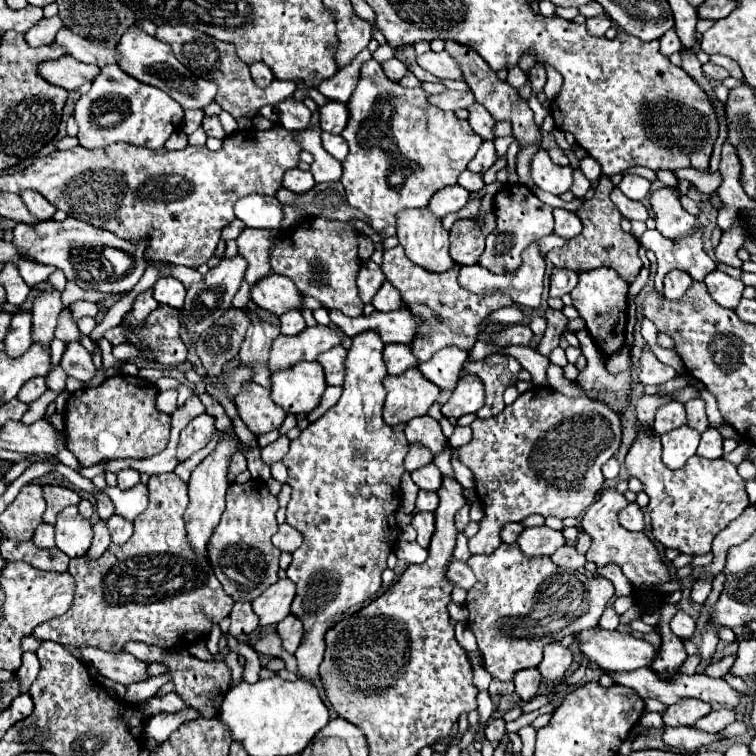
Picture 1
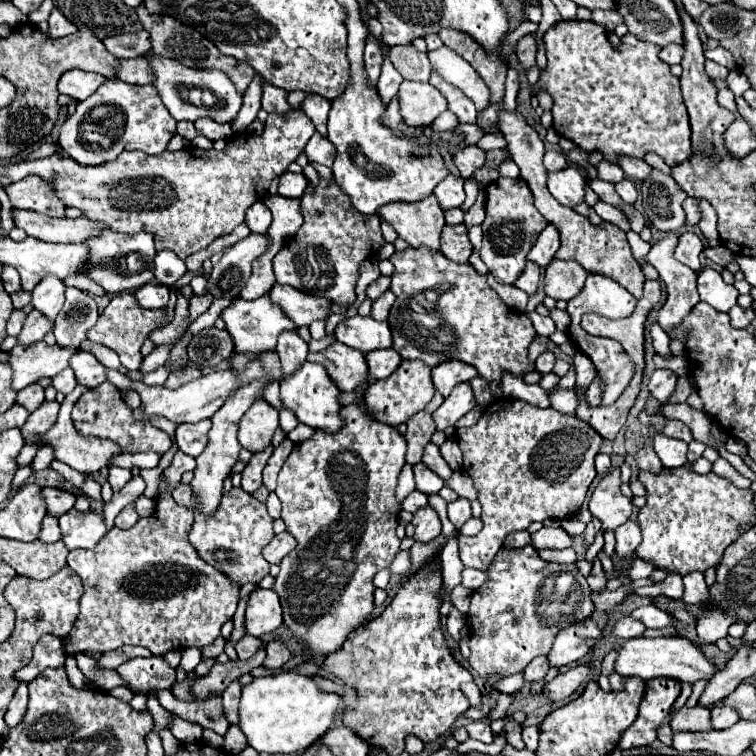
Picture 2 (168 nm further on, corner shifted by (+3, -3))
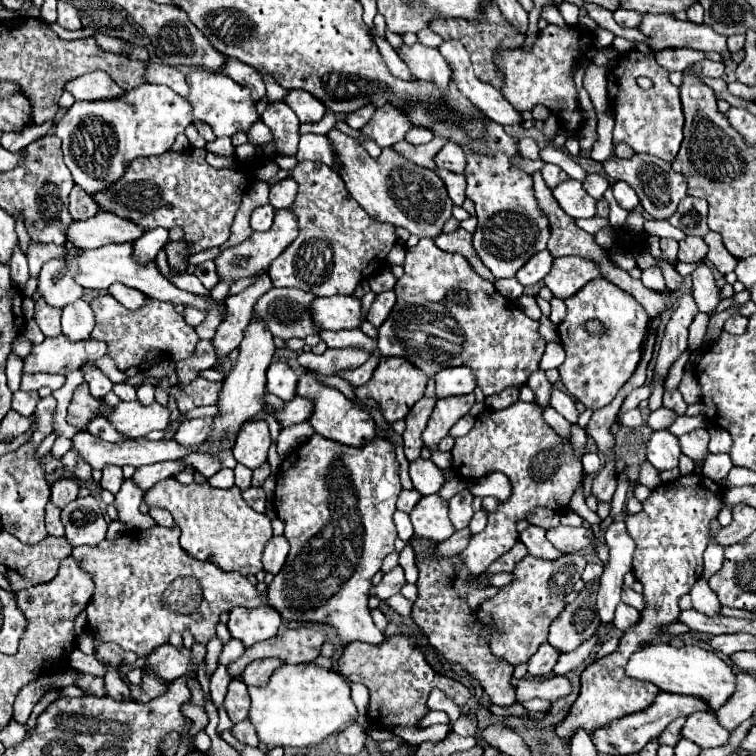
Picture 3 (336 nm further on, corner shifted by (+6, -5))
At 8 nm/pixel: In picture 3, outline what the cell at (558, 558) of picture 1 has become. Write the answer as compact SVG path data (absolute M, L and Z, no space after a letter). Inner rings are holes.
M530 526L528 530L524 530L520 534L520 540L526 544L528 554L536 556L536 558L544 558L544 560L554 560L560 558L562 552L556 550L554 546L550 546L550 542L546 542L546 530L538 528L538 526Z

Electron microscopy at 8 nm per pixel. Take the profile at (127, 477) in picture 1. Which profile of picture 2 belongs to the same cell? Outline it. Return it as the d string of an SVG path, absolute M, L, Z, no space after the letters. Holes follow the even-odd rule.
M111 466L109 468L109 484L111 484L111 488L117 492L117 490L121 490L125 484L127 484L127 480L131 480L131 470L127 470L127 468L117 468L117 466Z

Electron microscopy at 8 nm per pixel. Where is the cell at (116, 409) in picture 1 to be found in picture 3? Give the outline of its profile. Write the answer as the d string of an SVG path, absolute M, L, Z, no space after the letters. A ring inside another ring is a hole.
M82 382L72 396L72 402L68 406L68 424L72 424L78 430L86 430L88 424L96 418L96 416L108 416L112 414L112 406L108 406L102 398L94 398L86 386L86 382Z

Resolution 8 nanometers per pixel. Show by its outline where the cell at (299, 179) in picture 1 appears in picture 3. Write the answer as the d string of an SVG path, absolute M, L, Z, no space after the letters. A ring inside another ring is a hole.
M284 178L284 180L280 180L278 184L274 184L270 188L270 204L276 210L290 208L296 194L298 194L298 184L294 182L294 178Z

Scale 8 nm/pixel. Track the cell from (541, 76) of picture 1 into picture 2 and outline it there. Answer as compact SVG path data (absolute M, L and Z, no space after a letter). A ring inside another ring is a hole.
M531 34L523 36L517 42L517 58L519 58L519 62L523 64L525 70L535 66L535 52L537 52L537 44L535 44L535 38Z

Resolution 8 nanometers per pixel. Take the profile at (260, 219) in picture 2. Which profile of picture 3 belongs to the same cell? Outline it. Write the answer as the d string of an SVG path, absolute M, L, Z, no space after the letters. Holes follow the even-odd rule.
M270 204L256 208L256 210L252 212L252 218L250 218L250 226L252 226L252 230L258 230L258 232L266 232L266 230L270 230L274 212L276 212L276 210L274 210Z

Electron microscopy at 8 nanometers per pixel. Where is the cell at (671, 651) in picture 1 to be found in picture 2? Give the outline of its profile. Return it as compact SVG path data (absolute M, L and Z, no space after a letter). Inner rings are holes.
M649 680L645 698L639 708L639 716L631 724L631 728L625 730L625 736L621 736L619 748L627 750L635 746L649 746L657 738L657 728L669 716L669 710L677 700L679 692L681 684L675 680Z

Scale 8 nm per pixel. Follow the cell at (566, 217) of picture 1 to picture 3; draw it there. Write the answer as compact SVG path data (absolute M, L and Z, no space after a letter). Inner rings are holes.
M542 250L542 252L534 254L534 256L526 262L526 266L522 266L522 268L518 270L516 278L518 278L524 286L536 284L536 282L540 282L540 280L548 274L548 270L550 270L550 266L552 266L552 260L554 260L552 254L550 254L548 250Z

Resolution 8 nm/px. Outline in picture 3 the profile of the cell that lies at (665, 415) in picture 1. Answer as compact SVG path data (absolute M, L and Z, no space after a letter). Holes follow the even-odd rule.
M700 428L700 430L692 430L688 434L682 434L680 438L680 448L684 454L688 454L694 460L704 460L708 454L708 430Z

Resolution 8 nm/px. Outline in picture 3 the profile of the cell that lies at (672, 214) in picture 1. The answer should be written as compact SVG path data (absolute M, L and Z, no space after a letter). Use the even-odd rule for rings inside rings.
M634 154L628 160L622 160L622 158L608 160L608 162L604 162L604 170L610 178L628 182L636 190L644 210L654 220L668 220L674 214L678 202L686 196L686 180L682 178L682 174L674 172L668 162L662 162L660 158L650 156L650 154Z

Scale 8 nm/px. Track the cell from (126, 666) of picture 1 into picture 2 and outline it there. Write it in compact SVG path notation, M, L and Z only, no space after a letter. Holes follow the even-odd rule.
M163 656L133 658L117 668L117 674L133 688L139 690L163 690L175 682L175 668L167 664Z

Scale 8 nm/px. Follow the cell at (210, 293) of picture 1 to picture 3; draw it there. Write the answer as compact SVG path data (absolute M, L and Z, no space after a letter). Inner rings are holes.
M286 208L286 210L276 212L274 224L272 224L272 228L268 232L252 232L252 236L246 242L238 244L234 248L222 250L222 254L218 258L214 258L218 278L222 282L238 282L242 278L250 278L250 276L256 276L256 274L268 270L270 262L276 256L280 256L288 248L288 244L292 244L296 240L296 236L298 236L298 222L296 222L292 210Z

